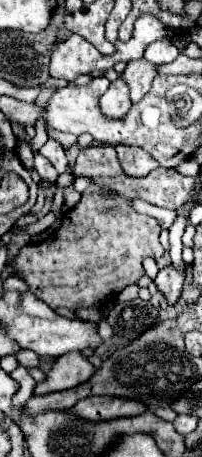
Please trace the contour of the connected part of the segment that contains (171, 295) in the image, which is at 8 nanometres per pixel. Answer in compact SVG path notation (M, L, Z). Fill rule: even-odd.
M165 267L159 271L155 285L157 289L163 293L163 297L167 299L169 305L175 305L181 297L181 289L183 289L183 275L175 269L175 267Z

